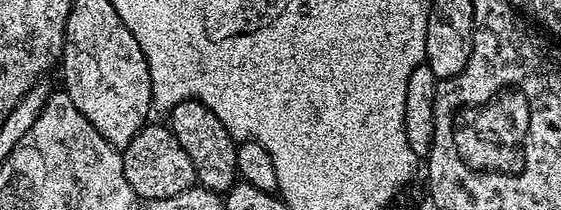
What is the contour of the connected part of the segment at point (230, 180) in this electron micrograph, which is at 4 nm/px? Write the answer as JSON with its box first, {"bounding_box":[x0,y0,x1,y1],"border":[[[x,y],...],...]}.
{"bounding_box":[169,100,237,192],"border":[[[185,100],[177,104],[169,112],[169,125],[173,136],[177,136],[177,144],[185,148],[185,156],[193,163],[196,183],[202,189],[226,192],[237,181],[237,142],[230,132],[213,116],[205,104],[197,100]]]}

